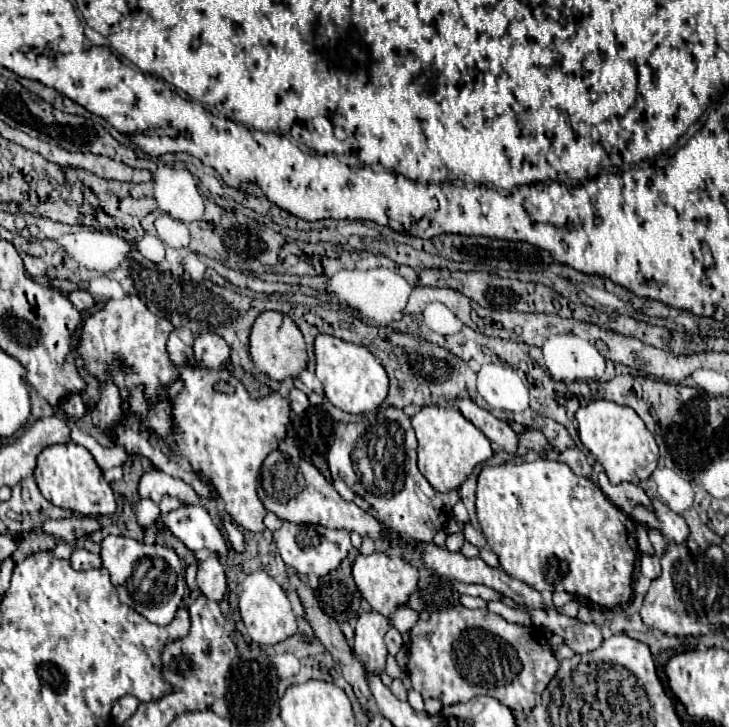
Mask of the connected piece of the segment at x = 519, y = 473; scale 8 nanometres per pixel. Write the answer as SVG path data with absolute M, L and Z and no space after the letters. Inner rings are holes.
M538 458L536 462L524 464L484 466L478 476L476 512L488 546L498 556L500 568L512 578L524 580L540 592L566 590L604 608L614 608L630 600L638 552L636 522L616 508L592 480L576 476L566 464Z

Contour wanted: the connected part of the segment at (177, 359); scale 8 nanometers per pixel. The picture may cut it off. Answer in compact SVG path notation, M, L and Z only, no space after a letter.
M176 332L170 334L168 338L168 344L166 344L166 350L168 350L168 356L170 356L170 362L176 366L176 368L182 368L182 366L188 366L192 362L192 354L190 354L190 348L180 340L180 336Z

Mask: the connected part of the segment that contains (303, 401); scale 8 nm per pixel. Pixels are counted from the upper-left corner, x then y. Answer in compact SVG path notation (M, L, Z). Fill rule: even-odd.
M292 390L290 392L290 406L292 406L292 410L296 412L296 414L302 414L308 406L310 406L310 402L308 402L308 396L302 392L302 390Z

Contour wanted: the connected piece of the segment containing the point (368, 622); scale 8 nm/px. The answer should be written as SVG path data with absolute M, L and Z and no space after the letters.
M378 612L360 614L356 622L354 652L366 670L374 670L380 674L380 670L384 668L388 656L384 646L384 634L388 632L388 628L390 628L388 616L382 616Z

